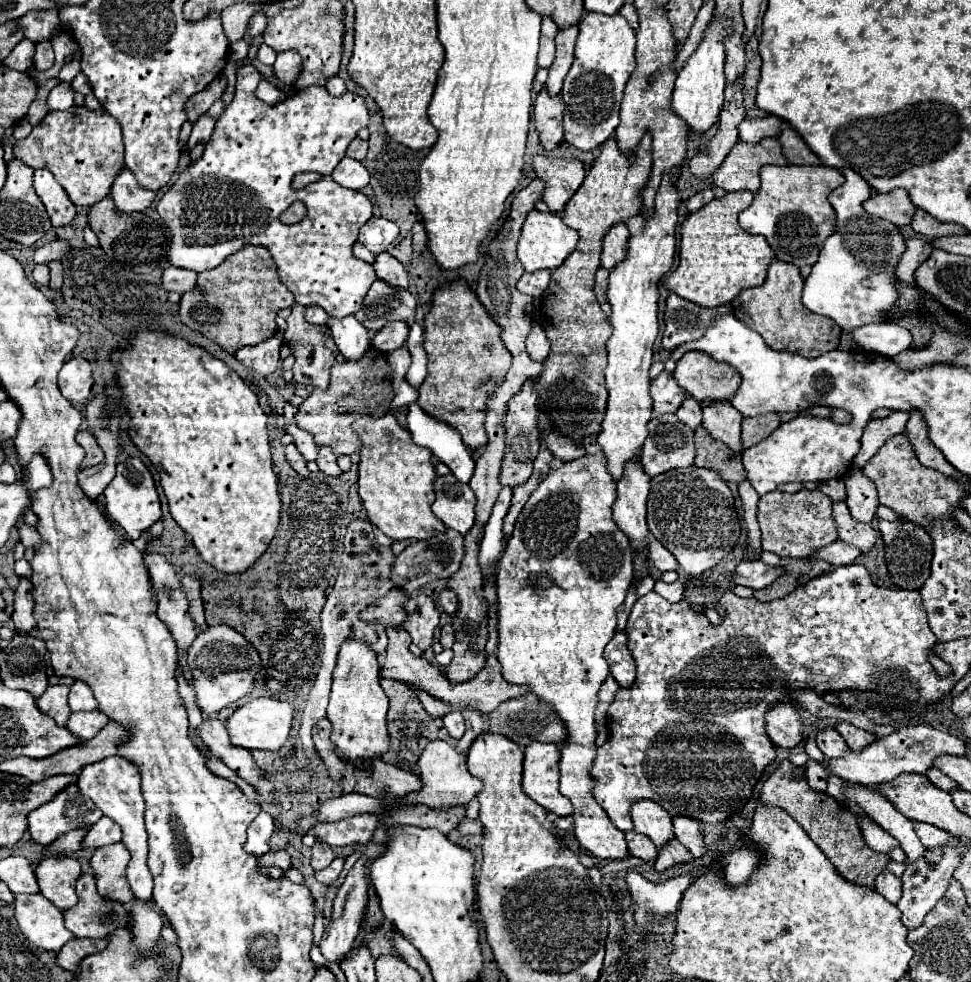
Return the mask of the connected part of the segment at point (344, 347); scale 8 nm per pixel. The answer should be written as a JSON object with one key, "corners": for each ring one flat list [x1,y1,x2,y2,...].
{"corners":[[346,315,342,319,328,317,328,327,332,331,334,343,338,345,338,351,346,359,354,361,370,347,370,333,354,315]]}

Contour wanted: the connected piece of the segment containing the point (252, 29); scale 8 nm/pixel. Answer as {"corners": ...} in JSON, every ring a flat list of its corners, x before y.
{"corners":[[258,11,258,13,254,13,254,15,250,17,246,33,248,33,250,37,256,37,256,35,262,35,264,29,266,29,266,15,264,15,262,11]]}

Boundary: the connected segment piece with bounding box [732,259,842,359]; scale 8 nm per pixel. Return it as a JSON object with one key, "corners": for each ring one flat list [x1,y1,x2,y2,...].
{"corners":[[774,259,768,267,766,281,754,289,742,289,742,293,732,301,732,311,744,325,760,333,766,345,774,351,798,353,808,359,820,357,838,347,842,329,832,319,816,315,802,305,802,285,804,279,800,277,798,267]]}

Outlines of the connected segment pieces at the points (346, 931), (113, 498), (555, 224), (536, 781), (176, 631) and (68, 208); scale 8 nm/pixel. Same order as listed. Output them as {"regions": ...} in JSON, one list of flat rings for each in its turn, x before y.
{"regions":[[[374,841,368,843,368,849,366,853,356,861,356,865,348,871,346,875,346,881,344,885,338,889,338,895,334,899,334,909,332,909,332,921,330,925,324,929,324,935,322,935,322,941,320,941,320,951,322,955,332,961,332,963,340,963,346,953,352,949,352,943,358,935,358,929,360,929,360,921,362,921,362,915,364,915,364,907,368,903,368,883,366,883,366,871,364,871,364,863,366,859,372,859,372,857,378,857,382,853,382,847,384,845,378,845]],[[128,457,126,461,116,465,116,477,104,491,106,511,110,519,114,519,130,539,138,539,142,531,146,531,154,521,160,519,160,499,156,493,156,485,152,479,152,473,138,457]],[[532,209,524,221,522,235,518,241,518,259,526,271,538,271,538,269,556,269,564,263,564,259,574,251,578,241,578,233,570,229,560,215]],[[530,743,524,753,522,789,546,811,572,815,572,803,558,791,558,747,554,743]],[[146,553,144,561,150,571,152,585,156,589,156,599,158,599,158,617,164,619,168,625,174,641,178,643,178,649,188,649,198,635,196,625,188,617,188,601,182,593,180,577,176,575,174,567,158,553]],[[38,169,34,173,34,189,36,189,38,197,42,199,54,227,66,225,74,219,76,207,70,201,68,193,62,189,62,185,54,179,54,175,50,171]]]}

